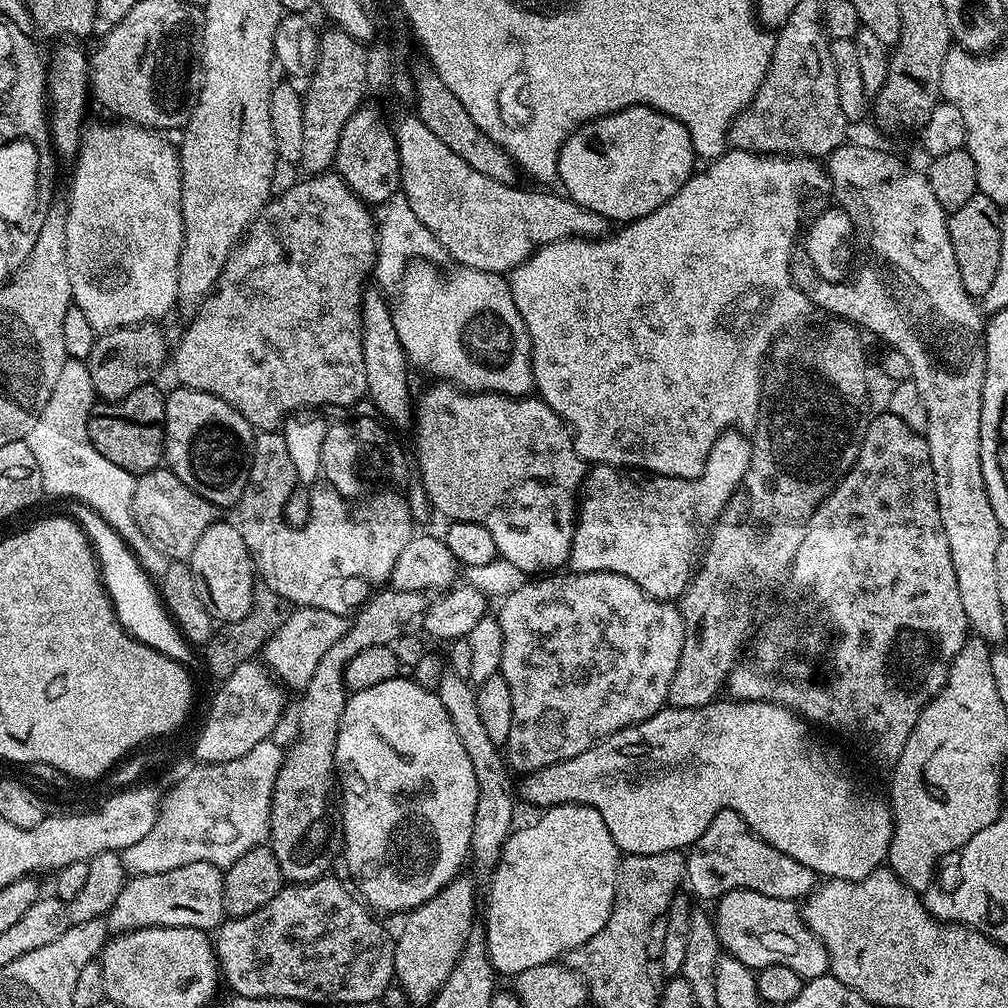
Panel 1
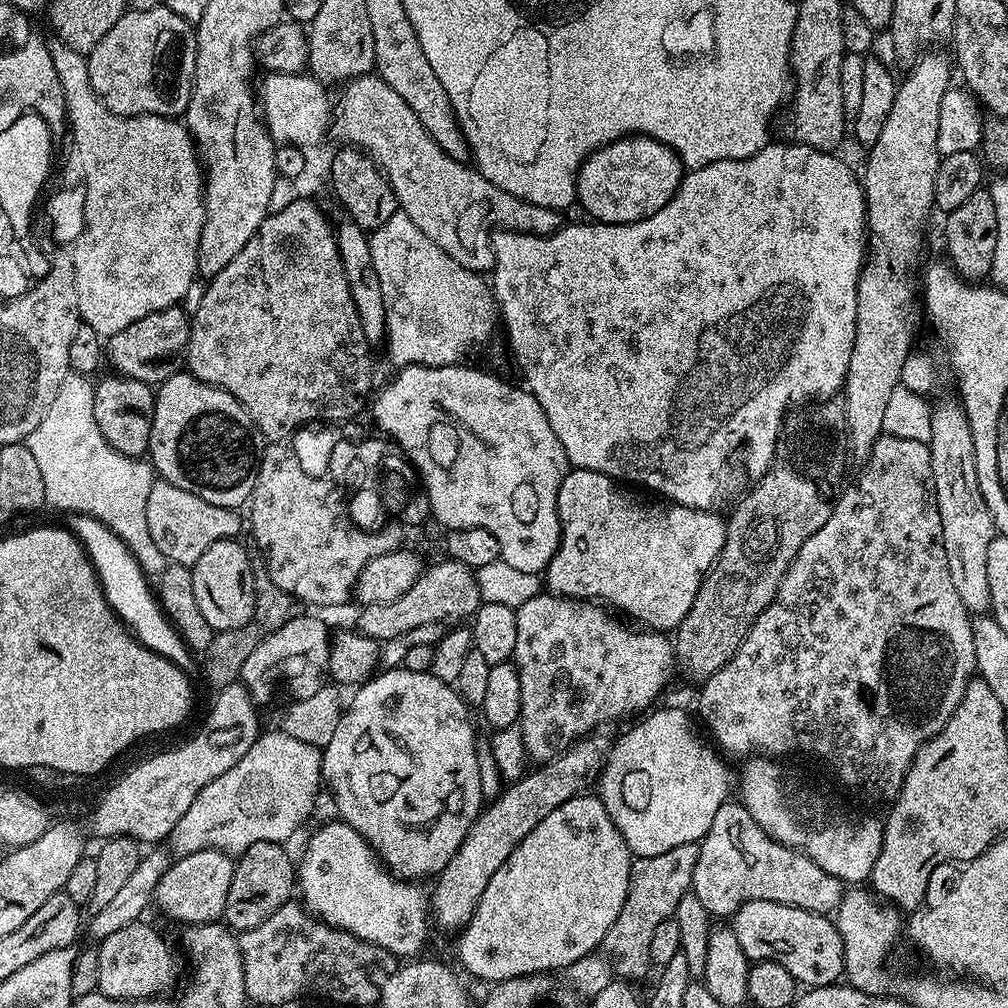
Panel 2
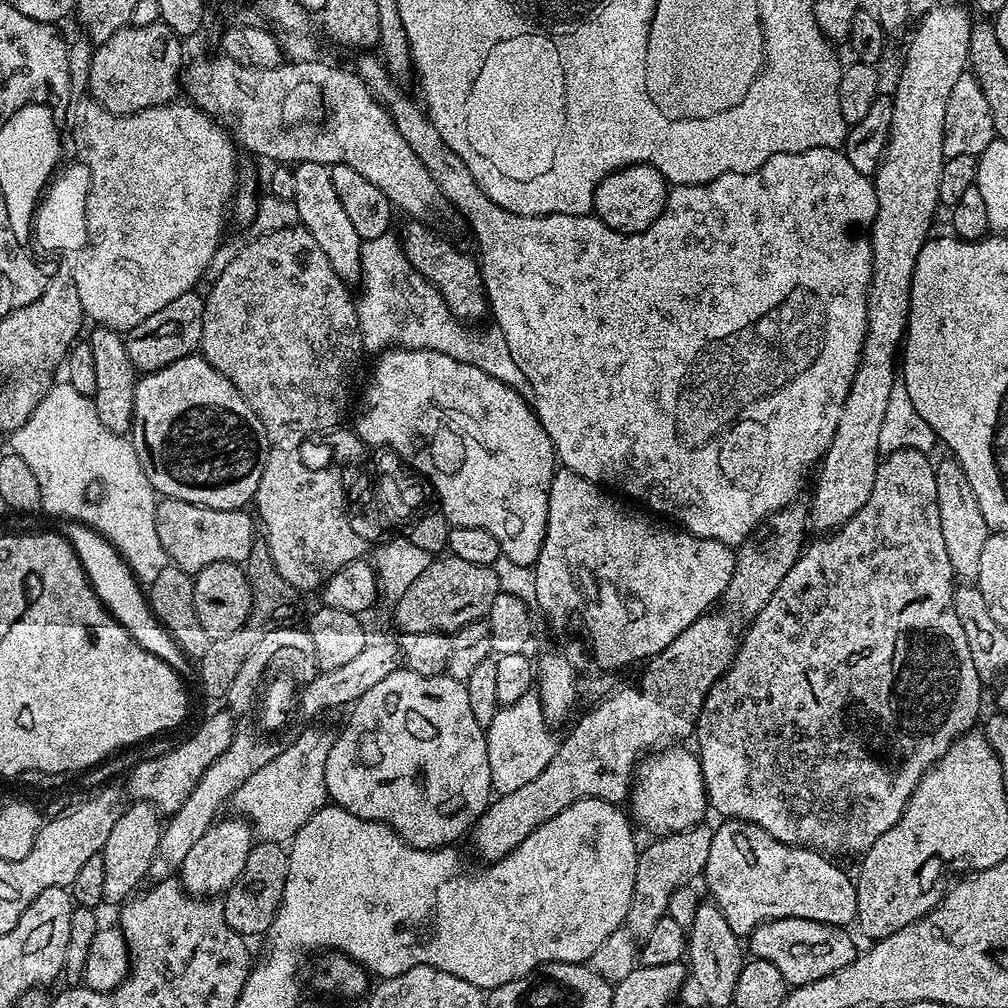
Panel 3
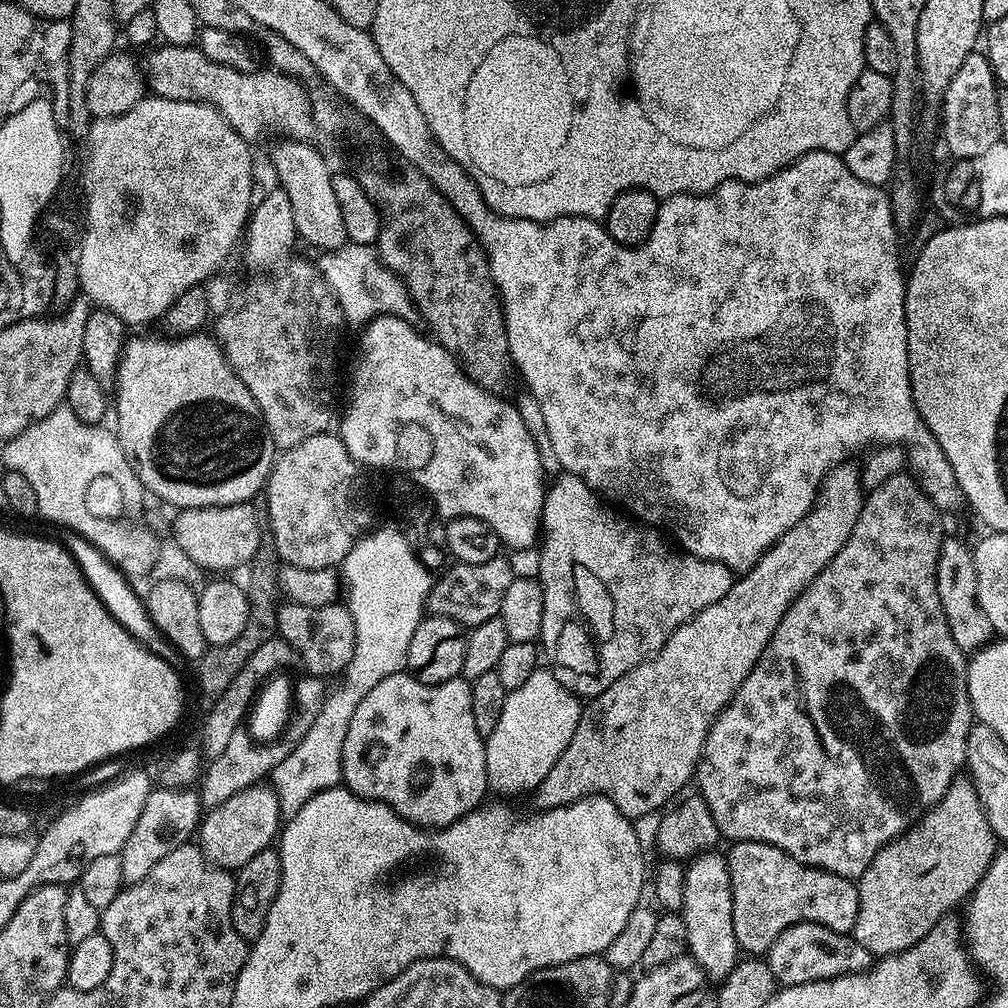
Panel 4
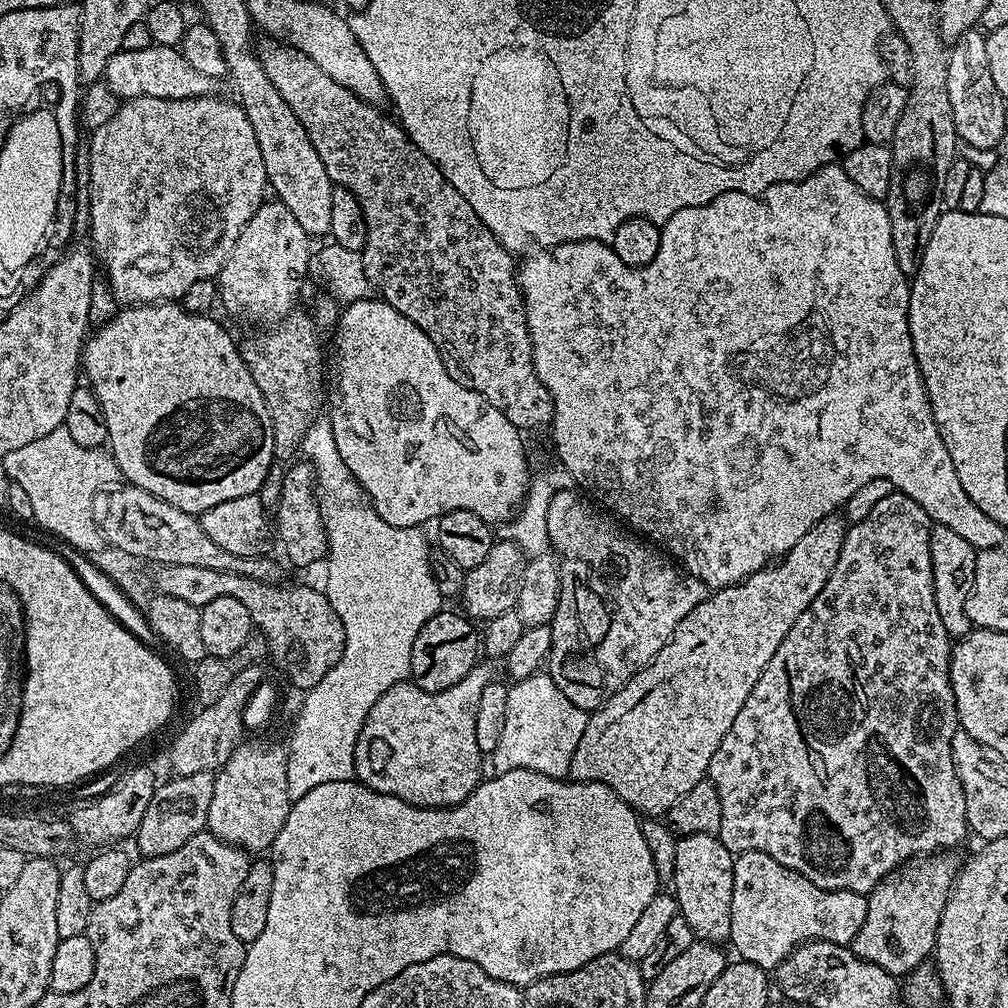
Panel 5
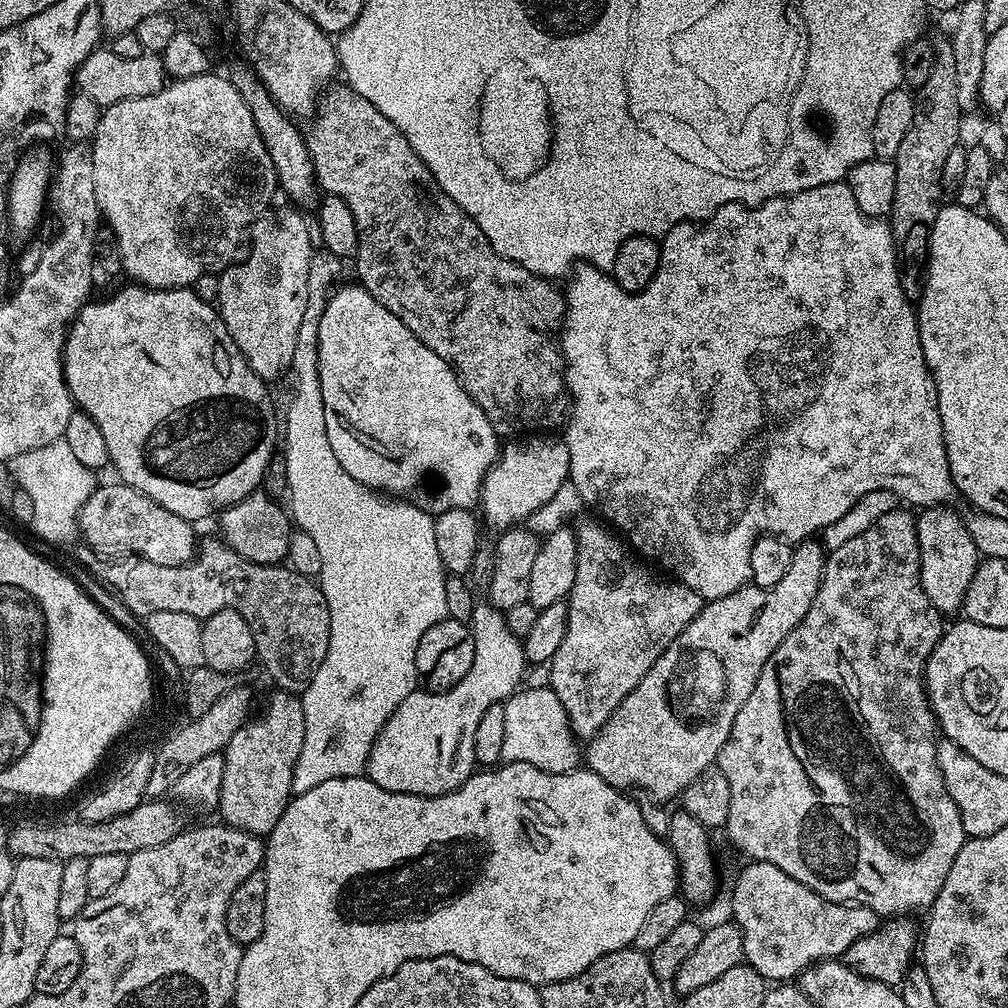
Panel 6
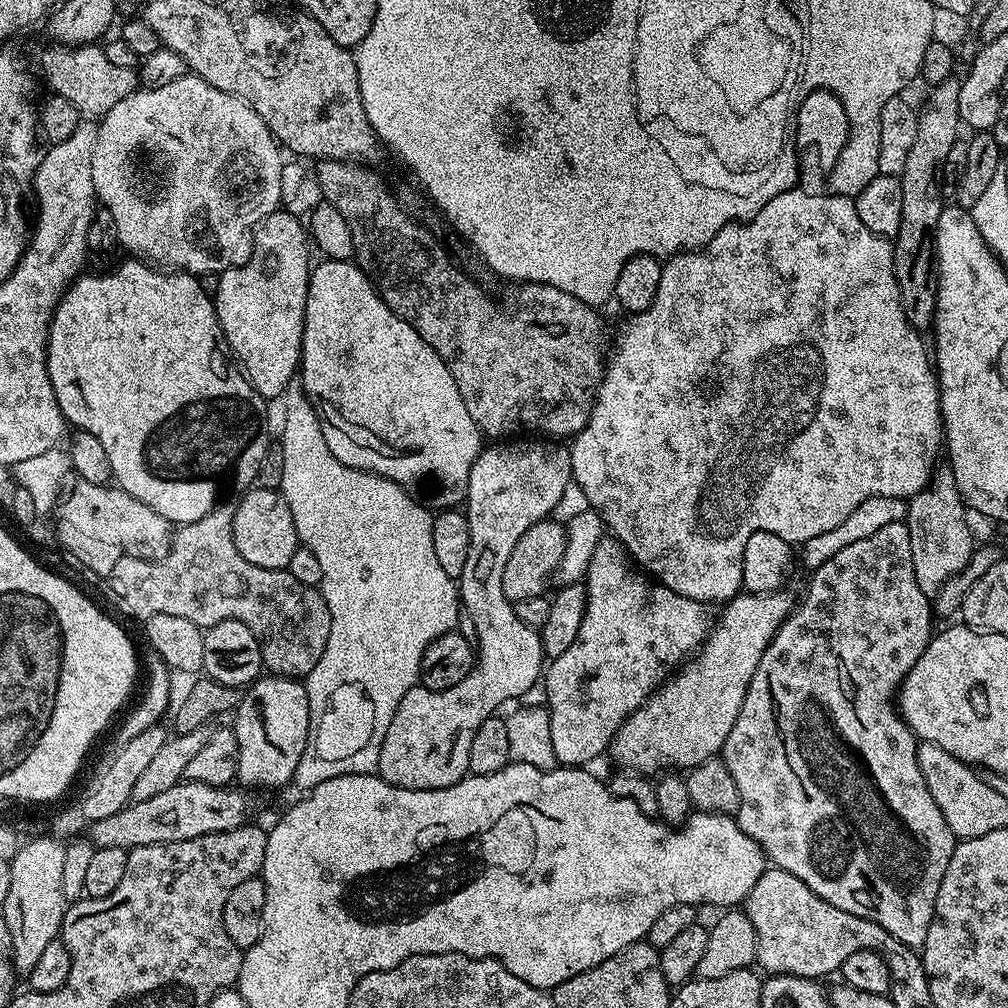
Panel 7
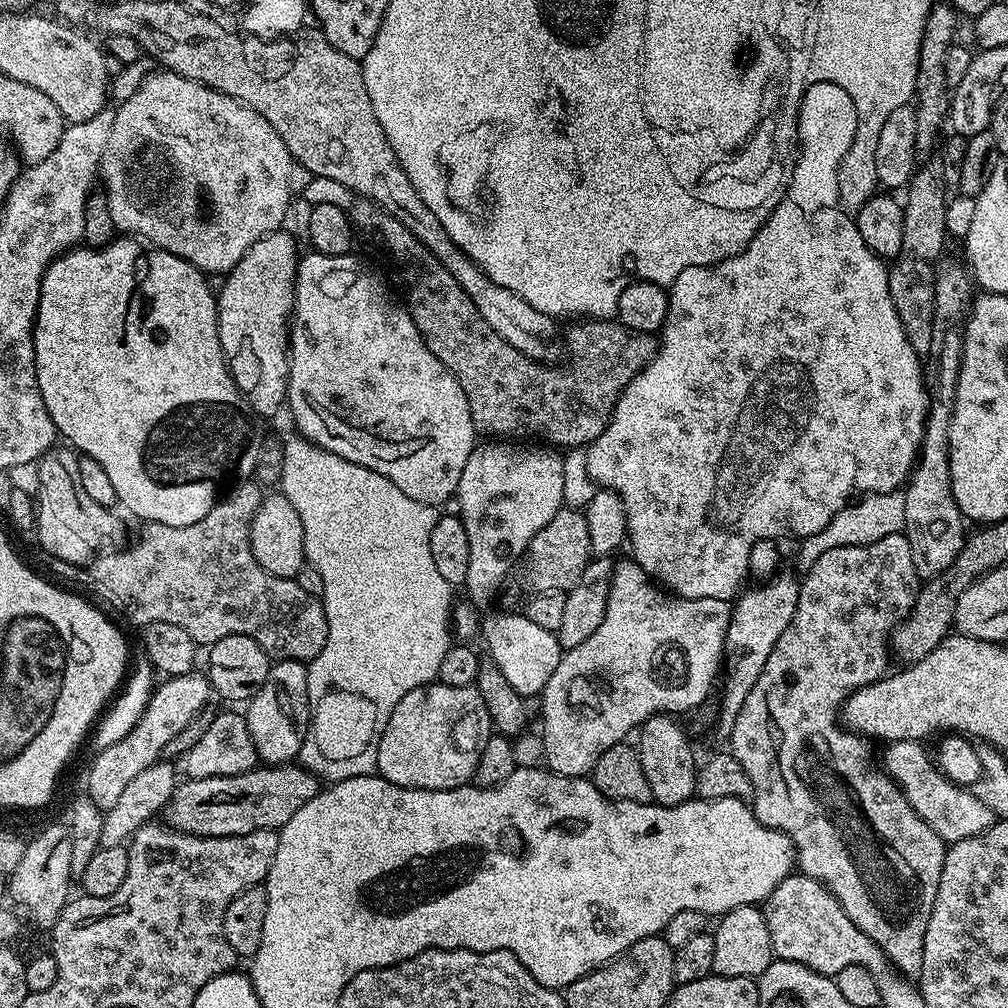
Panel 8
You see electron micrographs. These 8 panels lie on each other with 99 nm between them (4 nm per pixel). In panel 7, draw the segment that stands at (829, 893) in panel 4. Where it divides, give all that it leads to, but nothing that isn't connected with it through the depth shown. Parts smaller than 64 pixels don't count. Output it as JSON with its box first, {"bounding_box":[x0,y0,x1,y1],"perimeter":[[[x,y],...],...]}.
{"bounding_box":[742,866,894,978],"perimeter":[[[775,866],[765,867],[762,878],[754,882],[754,888],[744,899],[742,911],[754,924],[756,964],[768,974],[821,978],[820,976],[828,976],[831,972],[839,973],[842,962],[846,962],[850,954],[858,954],[858,950],[883,953],[884,948],[893,947],[894,944],[892,936],[882,930],[878,922],[870,922],[866,918],[858,918],[858,914],[850,914],[846,910],[838,910],[838,906],[830,906],[830,902],[818,898],[818,894],[814,894],[810,886],[802,882],[802,878],[794,878],[794,874]]]}

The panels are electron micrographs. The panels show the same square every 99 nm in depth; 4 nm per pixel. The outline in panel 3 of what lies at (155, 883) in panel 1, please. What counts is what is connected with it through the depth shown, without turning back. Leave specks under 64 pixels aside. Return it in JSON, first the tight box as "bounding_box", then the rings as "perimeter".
{"bounding_box":[178,818,254,898],"perimeter":[[[243,818],[224,819],[217,819],[208,827],[206,834],[202,834],[202,838],[198,838],[198,842],[194,842],[194,850],[190,850],[190,854],[186,854],[186,862],[182,862],[178,879],[191,896],[216,898],[227,892],[228,887],[238,878],[238,874],[242,874],[242,866],[246,866],[246,858],[250,858],[250,850],[254,843],[252,825]]]}

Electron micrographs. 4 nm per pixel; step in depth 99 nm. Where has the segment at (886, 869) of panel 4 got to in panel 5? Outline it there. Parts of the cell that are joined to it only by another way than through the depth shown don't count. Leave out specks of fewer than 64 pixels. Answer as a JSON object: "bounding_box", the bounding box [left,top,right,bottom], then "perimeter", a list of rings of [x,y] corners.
{"bounding_box":[850,854,962,978],"perimeter":[[[925,854],[910,860],[867,893],[866,922],[850,945],[858,958],[882,966],[891,976],[904,978],[935,953],[938,922],[942,922],[942,910],[946,910],[952,884],[962,867],[961,861],[952,856]]]}

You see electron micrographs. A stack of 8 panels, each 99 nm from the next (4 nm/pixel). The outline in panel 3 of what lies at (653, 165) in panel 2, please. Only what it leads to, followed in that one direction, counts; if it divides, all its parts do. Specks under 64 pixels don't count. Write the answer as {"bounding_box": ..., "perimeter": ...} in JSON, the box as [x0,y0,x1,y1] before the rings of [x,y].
{"bounding_box":[592,164,670,232],"perimeter":[[[631,164],[628,168],[620,168],[602,178],[602,182],[594,190],[592,212],[606,226],[616,232],[641,232],[655,222],[658,214],[668,201],[670,185],[654,166],[649,164]]]}

